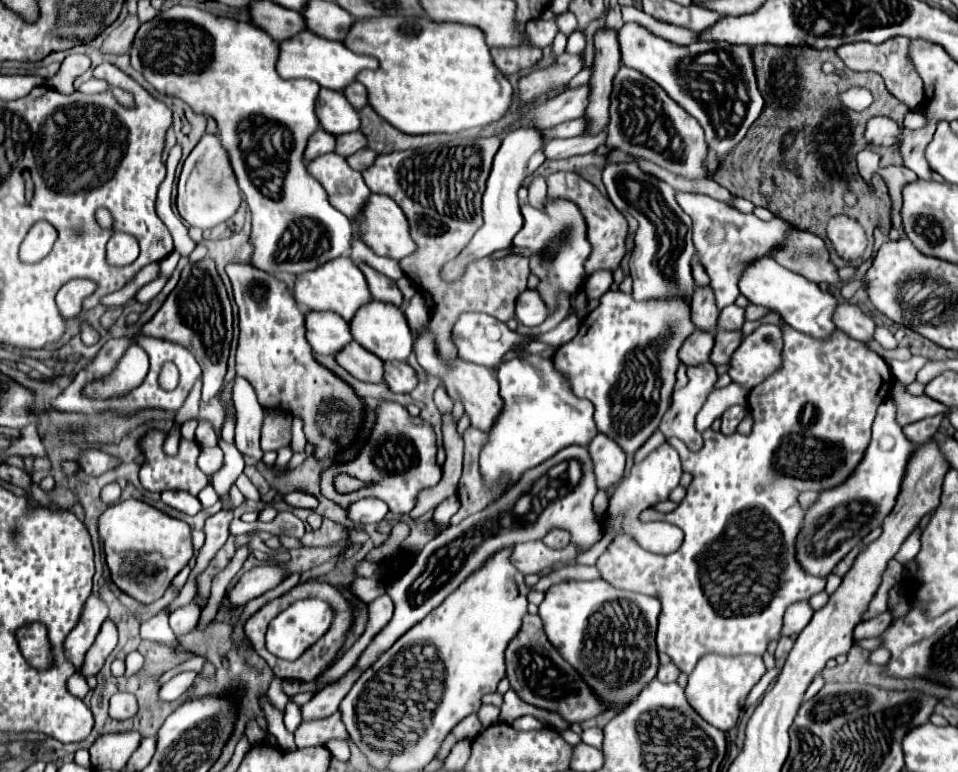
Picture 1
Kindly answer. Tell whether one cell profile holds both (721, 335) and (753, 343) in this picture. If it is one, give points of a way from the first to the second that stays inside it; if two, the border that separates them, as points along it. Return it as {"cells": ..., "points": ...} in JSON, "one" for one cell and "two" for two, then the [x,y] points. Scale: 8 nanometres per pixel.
{"cells":"two","points":[[729,364],[730,360],[732,359],[732,356],[734,355],[734,352],[740,347],[740,344],[743,342],[743,339],[745,338]]}

